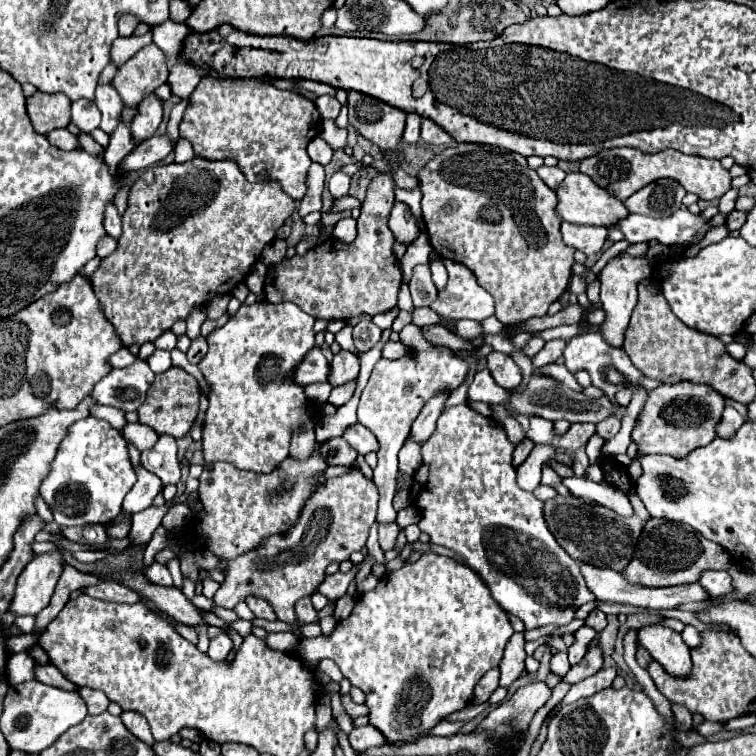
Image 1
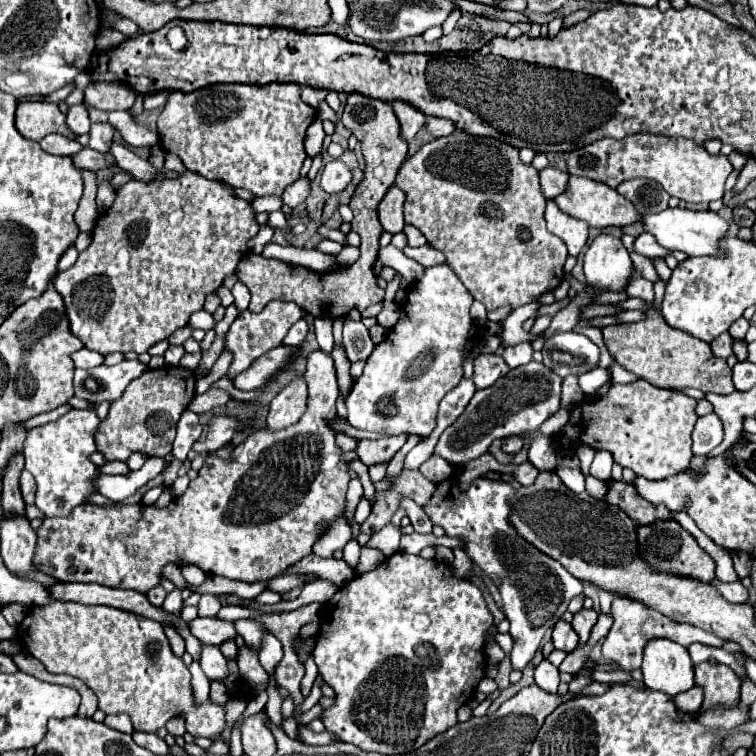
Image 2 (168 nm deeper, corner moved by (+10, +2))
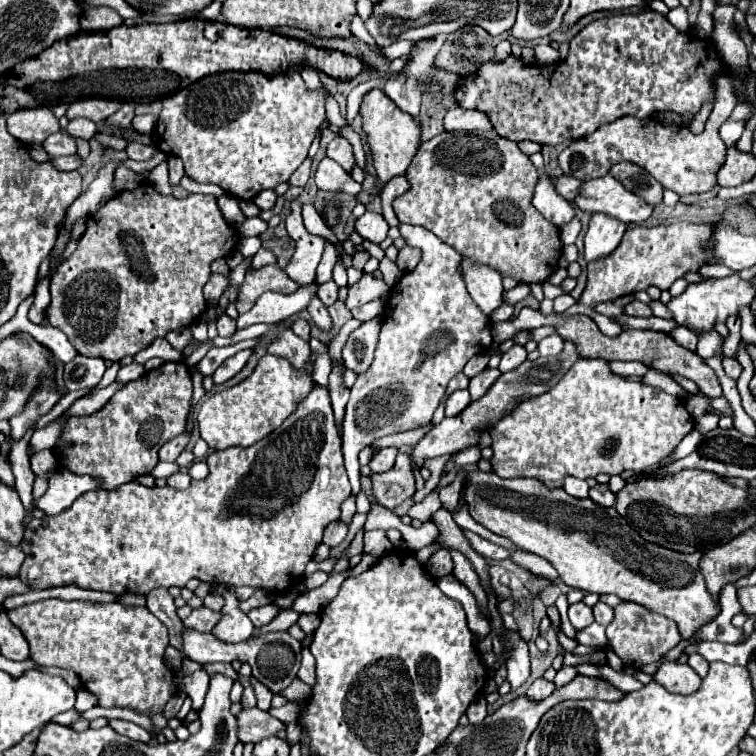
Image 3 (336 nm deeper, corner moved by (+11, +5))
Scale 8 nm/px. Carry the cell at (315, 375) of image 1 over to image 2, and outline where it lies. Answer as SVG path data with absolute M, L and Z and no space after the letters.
M277 346L277 350L269 350L269 354L263 354L261 358L257 358L257 362L253 362L253 366L249 366L249 370L237 374L237 378L231 378L233 386L237 390L255 390L255 388L263 386L265 382L269 382L269 378L273 378L277 374L277 370L295 352L297 352L297 348L289 348L289 346Z

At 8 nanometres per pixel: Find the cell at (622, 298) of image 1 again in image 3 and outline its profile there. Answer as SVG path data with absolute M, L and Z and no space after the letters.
M592 215L590 227L584 237L584 257L586 261L598 261L608 257L618 245L626 231L626 223L608 219L608 215Z

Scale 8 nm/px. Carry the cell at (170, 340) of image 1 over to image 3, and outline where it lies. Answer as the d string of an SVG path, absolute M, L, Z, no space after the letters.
M156 339L146 349L142 349L140 353L136 353L134 361L136 363L146 363L152 357L160 357L164 361L176 361L176 359L180 359L180 351L176 351L166 339Z

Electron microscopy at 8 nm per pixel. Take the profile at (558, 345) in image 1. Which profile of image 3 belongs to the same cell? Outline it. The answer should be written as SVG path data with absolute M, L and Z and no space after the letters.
M674 223L628 229L620 247L608 255L608 259L600 259L600 263L588 265L588 283L578 303L596 307L622 295L644 291L650 285L668 289L686 271L698 271L702 263L712 263L712 259L704 259L704 253L700 251L700 239L704 239L704 223Z

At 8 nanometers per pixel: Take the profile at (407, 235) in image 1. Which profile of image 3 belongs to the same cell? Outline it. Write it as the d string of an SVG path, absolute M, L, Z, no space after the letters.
M400 175L400 177L390 179L390 181L386 183L386 187L382 189L382 193L380 193L380 199L382 199L382 217L384 217L384 219L388 221L388 225L392 225L392 227L396 227L396 225L400 223L398 217L396 217L396 213L394 213L392 203L394 203L396 197L400 197L402 193L406 193L408 187L410 187L410 185L408 185L406 177Z

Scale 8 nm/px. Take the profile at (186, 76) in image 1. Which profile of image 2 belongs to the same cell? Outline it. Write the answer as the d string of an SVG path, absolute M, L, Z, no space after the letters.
M169 92L149 94L149 96L145 96L145 98L143 98L143 108L145 108L145 110L155 110L155 108L159 108L159 106L163 106L163 104L165 104L167 96L169 96Z

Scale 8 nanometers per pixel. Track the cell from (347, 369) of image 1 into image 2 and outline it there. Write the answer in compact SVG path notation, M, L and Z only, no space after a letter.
M315 350L307 356L307 372L305 372L305 380L309 386L309 398L307 398L307 412L301 416L301 422L297 422L297 426L289 426L285 430L269 430L259 428L255 430L245 442L237 444L233 448L233 454L229 458L229 462L225 462L223 458L217 456L207 456L203 468L199 470L199 476L195 480L189 482L187 490L183 492L183 496L173 498L165 508L157 508L155 504L109 504L109 506L99 506L99 504L85 504L85 506L77 506L77 510L73 510L73 514L69 514L69 518L45 518L41 528L37 530L37 570L41 570L43 574L59 580L59 582L97 582L109 588L133 588L141 594L147 594L151 588L161 584L163 578L163 566L173 562L179 568L183 566L197 566L201 568L207 576L225 576L229 580L239 580L239 582L267 582L271 578L283 576L287 572L287 568L291 568L293 564L297 564L301 558L305 558L307 554L311 554L311 548L315 544L315 540L321 536L319 528L333 522L345 508L345 492L347 492L347 484L351 480L349 476L349 464L343 458L343 452L337 450L337 442L335 436L337 432L333 430L331 422L335 418L335 402L337 402L337 376L335 376L335 366L333 366L333 358L321 350Z

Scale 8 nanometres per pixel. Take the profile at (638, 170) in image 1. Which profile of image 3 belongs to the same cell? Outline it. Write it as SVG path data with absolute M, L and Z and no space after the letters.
M720 83L720 99L712 109L706 129L702 135L692 135L690 129L676 125L662 125L656 119L636 119L624 117L608 127L596 129L592 135L572 141L558 157L564 175L576 177L578 181L588 181L596 177L604 177L614 163L630 161L644 167L654 179L662 183L662 187L676 191L678 195L700 195L716 187L716 175L726 163L726 145L718 137L718 127L724 123L732 109L736 107L732 95L732 87L724 87Z

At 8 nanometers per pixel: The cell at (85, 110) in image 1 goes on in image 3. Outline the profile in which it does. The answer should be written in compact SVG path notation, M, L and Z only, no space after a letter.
M76 117L76 119L70 119L66 131L72 135L72 137L82 137L82 139L90 139L94 133L96 133L98 125L92 121L92 119L86 119L86 117Z

